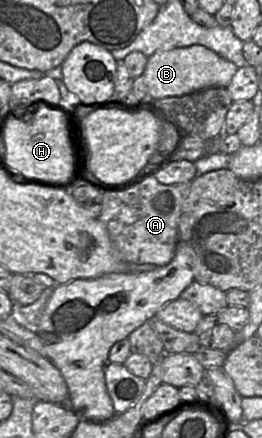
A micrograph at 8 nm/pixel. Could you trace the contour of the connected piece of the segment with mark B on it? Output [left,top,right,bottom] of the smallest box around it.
[143,45,238,100]

